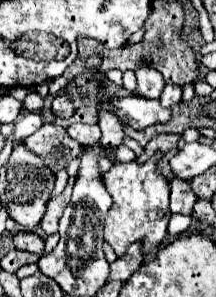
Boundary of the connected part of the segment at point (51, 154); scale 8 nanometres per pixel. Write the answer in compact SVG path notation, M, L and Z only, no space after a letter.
M43 125L31 137L25 139L25 147L45 159L45 165L51 171L65 169L71 159L75 159L81 151L81 145L73 141L67 131L59 125Z

